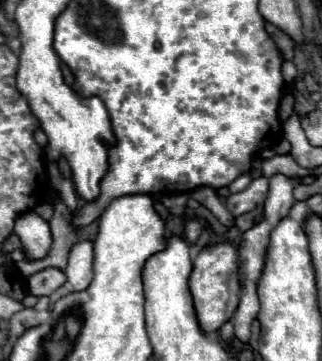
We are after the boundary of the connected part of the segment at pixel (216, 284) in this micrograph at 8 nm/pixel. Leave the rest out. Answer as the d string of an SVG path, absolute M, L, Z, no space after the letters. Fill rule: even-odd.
M221 242L215 246L205 246L193 260L193 272L189 278L189 288L193 294L197 318L205 334L213 334L227 320L231 320L239 304L239 272L237 272L237 250L231 242Z

